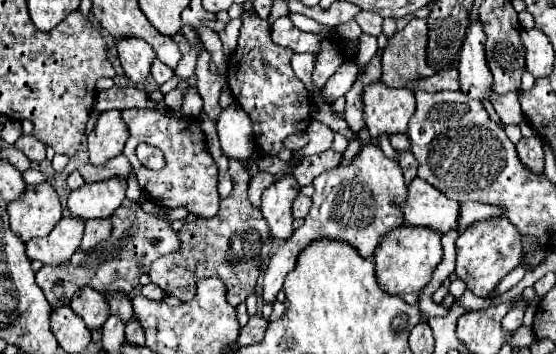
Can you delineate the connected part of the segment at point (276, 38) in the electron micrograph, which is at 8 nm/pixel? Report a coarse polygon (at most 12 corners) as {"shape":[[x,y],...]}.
{"shape":[[289,18],[271,24],[271,40],[293,52],[319,54],[321,42],[337,34],[303,32]]}

